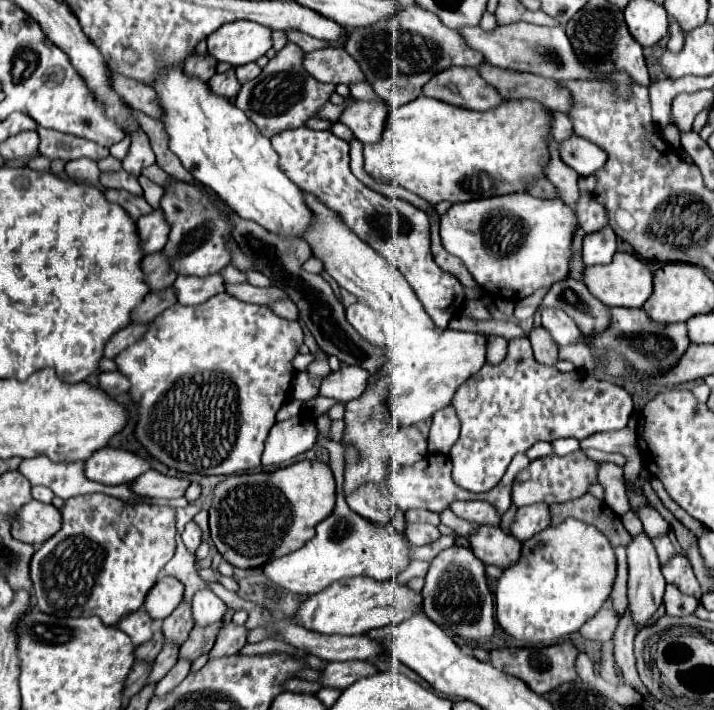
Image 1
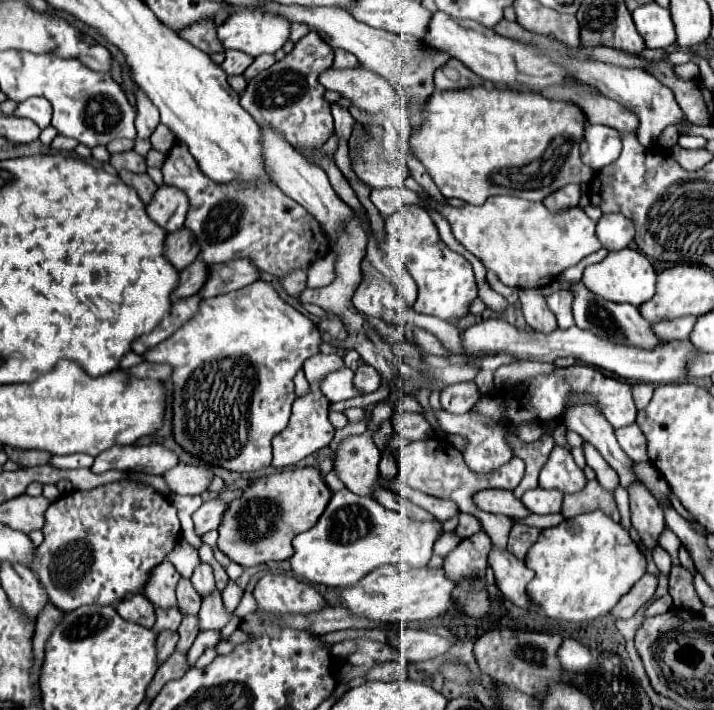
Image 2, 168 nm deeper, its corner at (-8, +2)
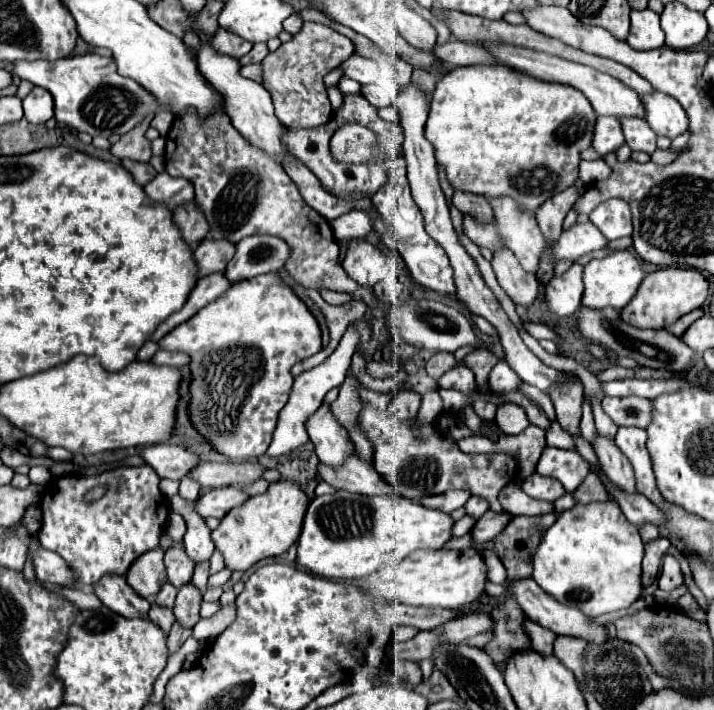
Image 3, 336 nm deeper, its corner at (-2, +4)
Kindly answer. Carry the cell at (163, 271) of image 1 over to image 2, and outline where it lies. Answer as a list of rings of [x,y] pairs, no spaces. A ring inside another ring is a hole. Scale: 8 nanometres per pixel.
[[[178,229],[176,233],[168,233],[166,237],[166,257],[172,265],[176,265],[178,271],[188,267],[196,257],[200,249],[196,249],[196,241],[192,241],[192,233],[186,229]]]

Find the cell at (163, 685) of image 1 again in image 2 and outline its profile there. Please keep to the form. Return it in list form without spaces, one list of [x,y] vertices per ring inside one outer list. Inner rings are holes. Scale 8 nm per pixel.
[[[210,629],[208,631],[200,631],[196,641],[192,643],[192,647],[188,651],[188,665],[192,667],[194,661],[204,653],[204,649],[214,647],[218,641],[220,641],[220,631],[210,631]]]

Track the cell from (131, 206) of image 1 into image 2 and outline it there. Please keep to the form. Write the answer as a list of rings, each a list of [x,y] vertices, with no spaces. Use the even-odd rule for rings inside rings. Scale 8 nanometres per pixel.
[[[122,169],[122,171],[118,171],[118,175],[126,185],[130,185],[138,191],[138,195],[144,203],[150,203],[150,199],[156,193],[158,185],[148,177],[148,173],[132,173],[128,169]]]

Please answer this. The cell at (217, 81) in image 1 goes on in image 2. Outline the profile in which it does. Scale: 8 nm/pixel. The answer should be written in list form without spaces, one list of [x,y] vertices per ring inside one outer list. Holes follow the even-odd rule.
[[[224,51],[224,61],[222,61],[222,69],[228,75],[240,75],[244,73],[244,69],[254,61],[254,57],[248,57],[246,53],[240,51]]]

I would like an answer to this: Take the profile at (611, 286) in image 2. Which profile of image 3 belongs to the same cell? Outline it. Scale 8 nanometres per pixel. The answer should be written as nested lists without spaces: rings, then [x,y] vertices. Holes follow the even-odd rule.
[[[614,251],[602,259],[592,259],[584,267],[584,295],[582,305],[586,307],[620,307],[624,309],[634,295],[638,293],[638,287],[644,279],[644,271],[632,251]]]

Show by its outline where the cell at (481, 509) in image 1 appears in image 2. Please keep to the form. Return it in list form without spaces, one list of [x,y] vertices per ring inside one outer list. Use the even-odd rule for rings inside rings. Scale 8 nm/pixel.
[[[504,489],[480,491],[480,495],[476,495],[476,505],[484,511],[508,515],[508,517],[514,517],[514,519],[524,519],[524,517],[530,515],[524,509],[524,503],[520,499],[516,499],[512,491],[504,491]]]

